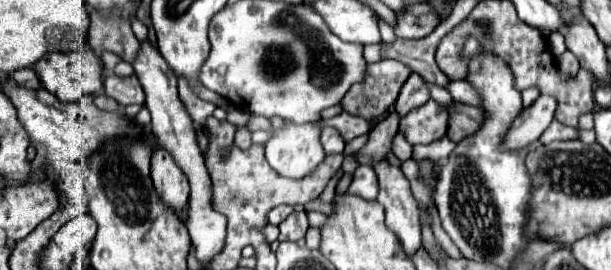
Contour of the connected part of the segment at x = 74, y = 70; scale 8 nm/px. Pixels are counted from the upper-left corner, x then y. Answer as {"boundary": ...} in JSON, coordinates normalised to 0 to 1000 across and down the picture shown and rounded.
{"boundary":[[[134,174],[118,196],[79,196],[56,241],[62,285],[69,293],[69,330],[92,352],[101,381],[128,374],[134,352],[157,344],[167,322],[167,233],[147,174]]]}

